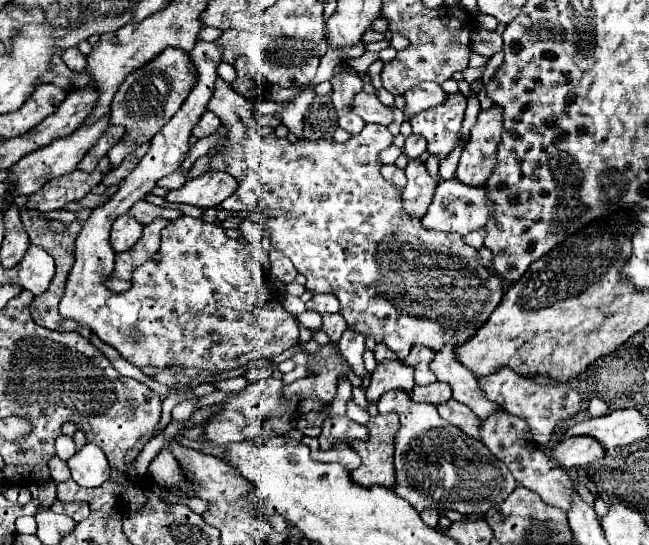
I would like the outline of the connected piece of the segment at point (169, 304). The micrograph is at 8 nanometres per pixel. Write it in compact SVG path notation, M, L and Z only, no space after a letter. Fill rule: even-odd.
M197 41L195 49L191 51L191 59L199 71L197 85L175 113L175 117L151 139L151 147L145 157L137 163L137 167L121 181L119 191L103 205L93 209L89 219L83 223L83 229L75 241L75 265L67 277L67 287L59 305L63 317L71 317L99 335L99 339L119 351L123 359L133 363L135 367L143 369L145 375L157 375L165 367L181 365L185 369L201 369L201 371L227 371L247 365L251 359L257 357L273 357L283 353L285 349L297 345L299 329L297 319L289 313L281 313L283 305L277 305L277 295L269 291L265 283L255 283L253 275L245 267L245 249L249 241L245 239L229 239L221 227L213 223L205 223L193 217L181 217L167 225L161 233L161 249L133 273L133 287L125 293L115 295L103 283L99 283L99 245L109 241L109 231L115 221L115 215L127 213L131 207L131 199L143 199L147 187L155 187L157 181L183 163L189 151L189 137L193 125L201 119L203 111L207 109L207 101L213 95L215 79L217 79L217 65L221 63L221 47L217 43ZM285 321L285 333L277 329Z

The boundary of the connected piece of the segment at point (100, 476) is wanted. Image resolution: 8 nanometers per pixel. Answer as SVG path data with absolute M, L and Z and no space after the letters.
M83 445L81 451L77 451L69 461L71 479L81 487L99 487L109 479L111 467L107 463L105 453L97 445Z

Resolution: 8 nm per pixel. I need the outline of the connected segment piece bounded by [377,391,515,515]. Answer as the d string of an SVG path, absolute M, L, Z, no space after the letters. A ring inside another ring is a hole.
M389 391L381 397L377 409L393 409L401 419L401 429L395 439L395 493L407 499L419 513L427 507L455 509L463 515L487 513L487 509L499 505L513 493L515 479L505 463L489 453L481 441L467 437L461 429L443 421L437 407L415 403L405 391ZM467 465L475 465L475 473L467 473ZM485 465L489 465L487 471L483 471Z

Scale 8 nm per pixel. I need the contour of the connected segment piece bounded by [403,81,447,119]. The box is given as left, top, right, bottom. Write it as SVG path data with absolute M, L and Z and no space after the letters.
M421 83L421 85L415 85L413 89L409 89L405 93L405 119L429 109L429 107L435 107L435 105L441 105L445 101L447 93L439 87L439 83Z

